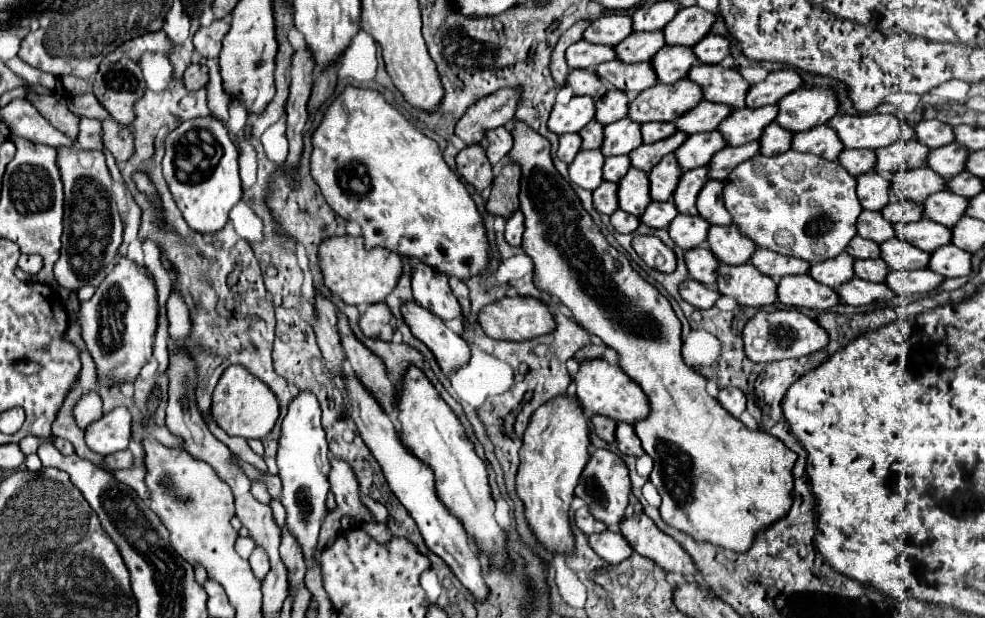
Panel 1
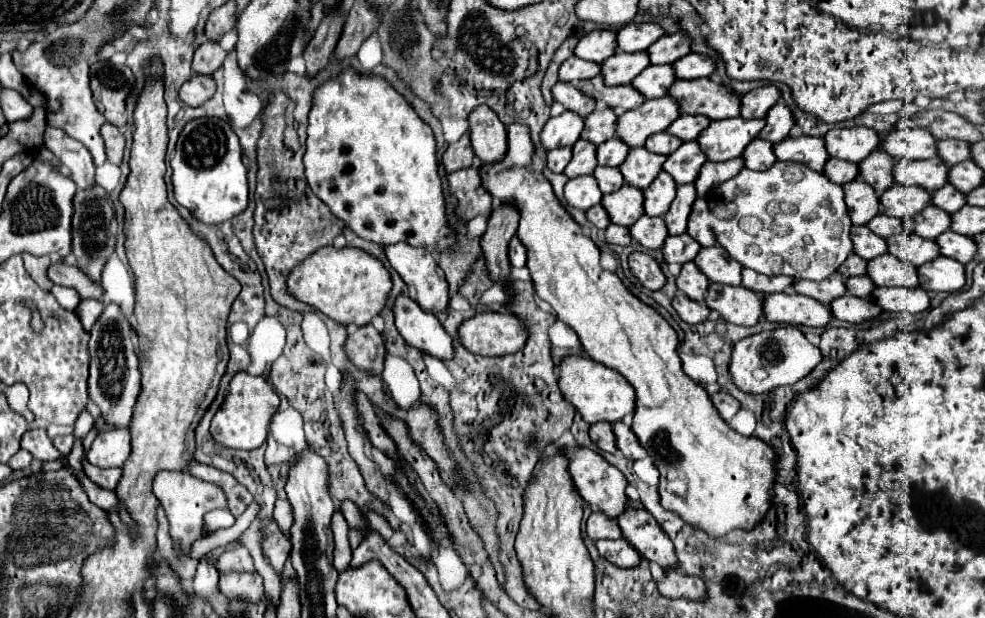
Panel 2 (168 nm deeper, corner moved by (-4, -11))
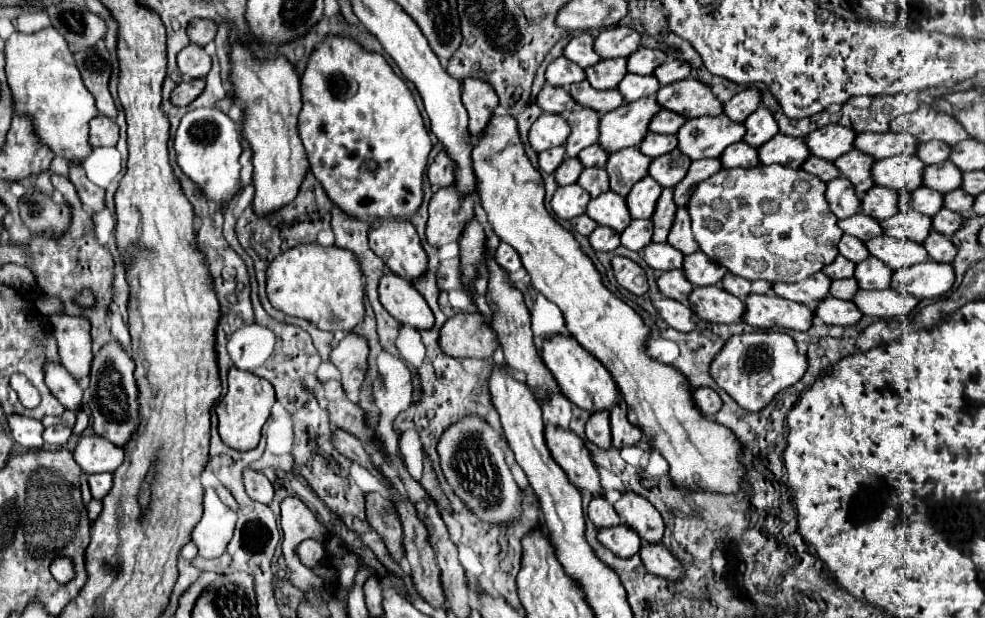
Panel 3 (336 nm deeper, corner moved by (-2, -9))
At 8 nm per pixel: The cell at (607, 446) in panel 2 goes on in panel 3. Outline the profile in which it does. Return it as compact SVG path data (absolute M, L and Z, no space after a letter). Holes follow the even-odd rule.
M601 410L599 414L591 414L585 426L587 438L597 444L599 448L611 448L611 426L609 426L609 412Z

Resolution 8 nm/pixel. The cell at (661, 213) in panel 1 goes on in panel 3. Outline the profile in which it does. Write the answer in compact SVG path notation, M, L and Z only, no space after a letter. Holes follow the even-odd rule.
M631 220L631 224L621 232L621 246L639 252L643 246L651 244L651 234L651 220Z

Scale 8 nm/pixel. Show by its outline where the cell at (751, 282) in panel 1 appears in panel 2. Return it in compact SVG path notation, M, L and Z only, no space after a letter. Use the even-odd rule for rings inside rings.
M711 284L707 306L717 310L727 322L739 326L753 326L763 316L763 298L757 292L749 292L745 286Z

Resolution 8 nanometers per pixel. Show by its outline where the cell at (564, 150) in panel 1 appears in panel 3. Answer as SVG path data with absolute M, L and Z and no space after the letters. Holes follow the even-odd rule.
M557 146L557 148L551 148L551 150L545 150L539 154L539 168L547 174L555 172L559 168L559 164L563 162L565 158L565 148L563 146Z

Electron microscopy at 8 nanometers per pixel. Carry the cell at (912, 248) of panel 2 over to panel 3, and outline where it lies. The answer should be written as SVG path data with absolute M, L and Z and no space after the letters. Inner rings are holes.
M891 236L871 238L865 242L865 246L871 256L875 256L881 262L885 262L887 266L891 266L891 270L901 270L911 264L919 264L919 262L927 260L927 252L921 244L903 242L903 240L891 238Z

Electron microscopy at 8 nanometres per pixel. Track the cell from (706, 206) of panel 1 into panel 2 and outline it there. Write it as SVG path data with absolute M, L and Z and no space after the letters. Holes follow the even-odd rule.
M697 198L693 204L693 212L689 216L687 232L701 244L701 246L713 246L717 240L713 240L713 228L709 228L709 202L705 198Z

